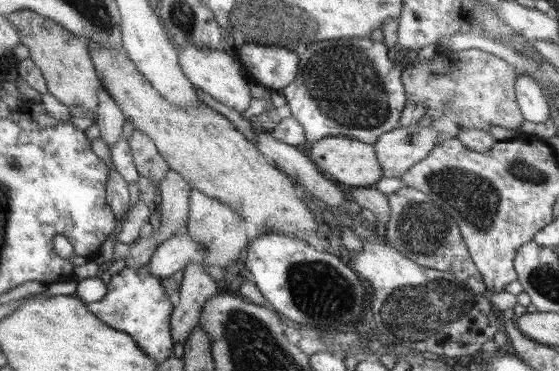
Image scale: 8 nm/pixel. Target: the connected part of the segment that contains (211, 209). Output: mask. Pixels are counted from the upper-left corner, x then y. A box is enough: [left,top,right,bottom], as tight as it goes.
[185,189,249,268]

